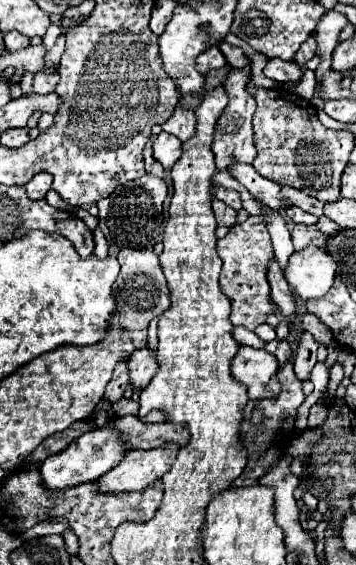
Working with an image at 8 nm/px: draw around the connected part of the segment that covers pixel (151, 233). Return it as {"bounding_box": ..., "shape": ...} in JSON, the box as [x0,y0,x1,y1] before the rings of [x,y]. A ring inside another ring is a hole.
{"bounding_box":[98,174,166,248],"shape":[[[150,174],[118,186],[110,196],[98,202],[100,230],[104,232],[108,242],[118,248],[152,248],[164,234],[162,204],[166,196],[166,182]]]}

